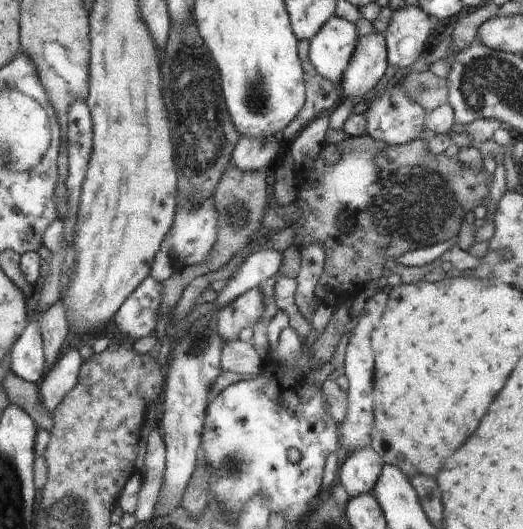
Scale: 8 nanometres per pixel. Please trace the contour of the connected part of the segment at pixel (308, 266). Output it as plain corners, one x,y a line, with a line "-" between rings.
309,244
300,252
300,270
296,280
298,281
297,304
299,312
311,323
315,312
314,292
316,284
323,270
325,252
321,244

